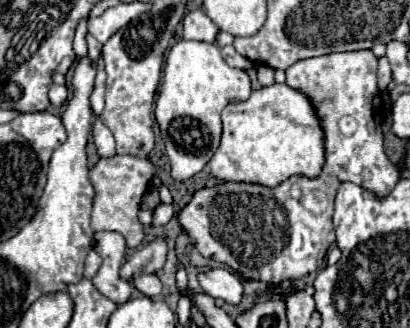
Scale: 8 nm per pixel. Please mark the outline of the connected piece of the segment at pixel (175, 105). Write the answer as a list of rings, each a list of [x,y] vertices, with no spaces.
[[[180,40],[170,48],[154,114],[160,124],[170,160],[170,176],[174,180],[188,180],[210,162],[220,146],[222,108],[230,102],[248,100],[250,92],[252,88],[248,74],[244,70],[230,68],[216,44]]]

